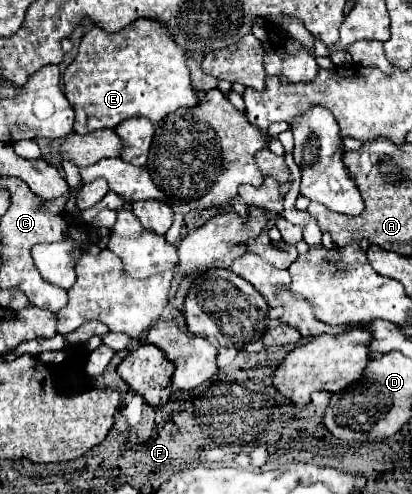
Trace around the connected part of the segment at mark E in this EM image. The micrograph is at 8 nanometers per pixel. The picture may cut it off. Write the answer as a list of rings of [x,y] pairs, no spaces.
[[[135,20],[129,26],[117,30],[115,34],[107,34],[103,28],[93,26],[79,44],[79,52],[75,60],[63,74],[65,96],[75,110],[75,132],[87,134],[101,128],[115,128],[119,122],[135,116],[149,118],[151,122],[159,122],[167,114],[173,114],[177,108],[193,108],[197,106],[197,92],[189,78],[185,48],[173,42],[173,34],[169,34],[167,26],[157,20]]]

